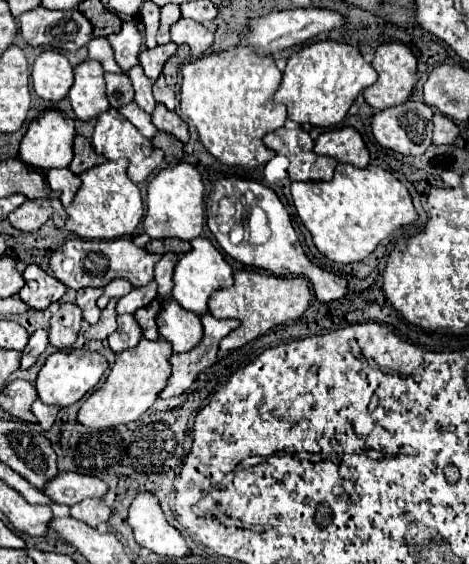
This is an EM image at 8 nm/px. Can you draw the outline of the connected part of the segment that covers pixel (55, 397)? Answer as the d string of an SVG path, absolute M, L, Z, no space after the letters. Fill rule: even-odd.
M58 350L58 352L50 354L36 378L36 390L38 390L40 400L36 400L32 404L32 412L38 418L40 428L48 430L54 424L56 414L60 410L56 406L70 406L70 404L78 402L80 398L84 398L86 394L90 394L94 390L94 386L100 382L106 368L108 368L106 358L92 350ZM48 404L54 404L54 406L48 406Z

